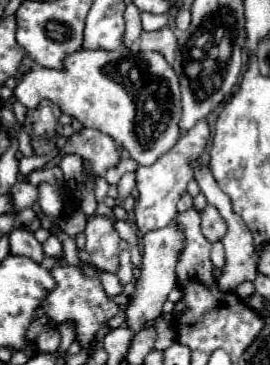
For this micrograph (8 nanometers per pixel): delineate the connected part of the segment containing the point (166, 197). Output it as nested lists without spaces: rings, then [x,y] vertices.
[[[198,121],[198,125],[194,125],[194,129],[190,129],[190,131],[186,131],[168,153],[158,157],[158,161],[154,165],[138,167],[138,171],[136,171],[136,189],[138,189],[140,195],[138,195],[134,211],[132,211],[134,225],[136,225],[138,233],[144,235],[148,231],[162,229],[162,227],[166,227],[166,225],[170,225],[174,221],[174,217],[178,213],[176,211],[178,197],[180,197],[180,193],[186,191],[186,183],[194,177],[190,161],[200,157],[202,149],[208,143],[208,137],[210,137],[208,123]]]

